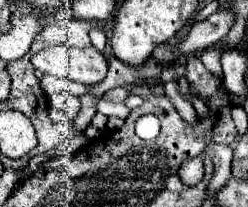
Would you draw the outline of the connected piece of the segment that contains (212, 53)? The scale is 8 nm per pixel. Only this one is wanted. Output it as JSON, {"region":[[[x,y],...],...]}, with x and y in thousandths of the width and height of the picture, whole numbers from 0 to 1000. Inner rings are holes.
{"region":[[[867,222],[867,232],[835,232],[819,261],[810,261],[810,300],[827,309],[827,329],[867,357],[867,367],[891,367],[891,309],[883,309],[883,280],[899,261],[899,232],[891,222]]]}

